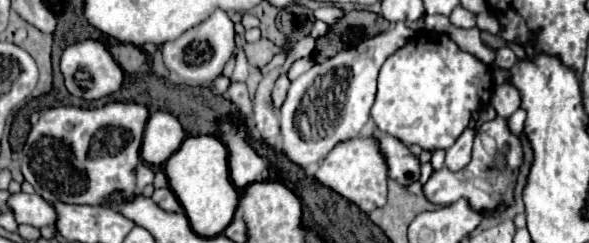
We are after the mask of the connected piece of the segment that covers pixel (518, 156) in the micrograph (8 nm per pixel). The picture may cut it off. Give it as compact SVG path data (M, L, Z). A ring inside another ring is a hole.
M497 116L495 120L485 122L477 128L471 162L465 168L461 168L459 172L451 172L447 168L437 170L429 178L429 182L423 186L423 190L425 190L425 196L439 206L449 206L449 204L457 202L459 198L465 198L475 212L485 214L485 216L499 216L509 206L515 204L513 188L515 188L521 166L523 166L521 138L509 130L507 118ZM493 188L505 188L505 194L493 196Z

